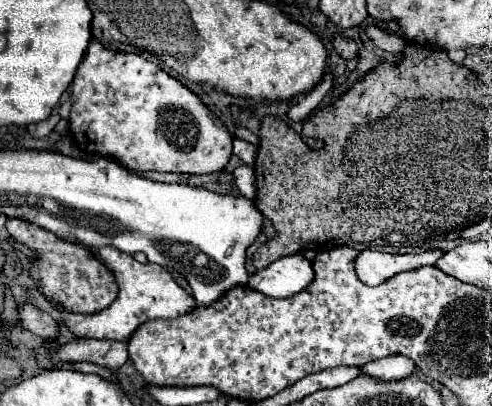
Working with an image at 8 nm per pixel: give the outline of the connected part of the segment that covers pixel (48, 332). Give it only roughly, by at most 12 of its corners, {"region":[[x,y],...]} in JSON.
{"region":[[23,305],[19,319],[25,329],[55,341],[59,323],[35,305]]}

